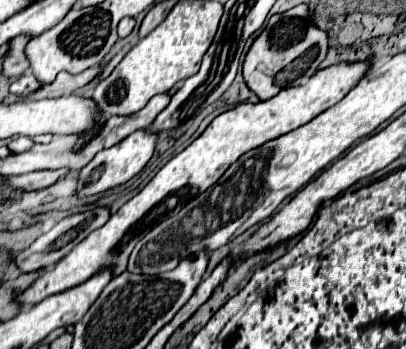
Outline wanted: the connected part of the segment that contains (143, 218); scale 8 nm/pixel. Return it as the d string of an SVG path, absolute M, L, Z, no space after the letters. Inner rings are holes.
M371 58L359 62L339 62L317 70L307 84L283 88L271 100L255 102L255 104L241 102L215 116L213 122L205 128L205 132L197 140L193 140L181 154L169 160L137 196L125 202L101 228L91 232L53 268L43 270L43 274L23 294L19 294L19 302L23 306L37 304L51 294L63 292L67 288L85 282L103 266L111 266L115 276L121 274L127 268L127 258L135 242L139 242L139 238L143 238L143 234L147 234L151 226L163 222L163 218L169 218L171 214L177 214L191 198L199 196L209 186L213 186L221 178L221 174L225 174L225 170L235 160L239 160L243 152L307 124L311 118L337 104L351 88L359 84L359 80L365 76L369 68L371 68Z

